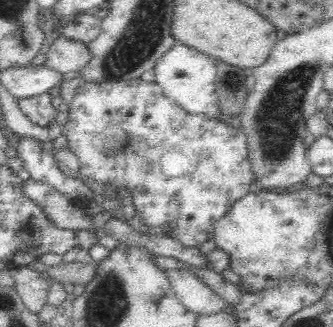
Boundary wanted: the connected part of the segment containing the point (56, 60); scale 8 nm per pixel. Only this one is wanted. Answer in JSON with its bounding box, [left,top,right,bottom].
[44,34,94,73]

